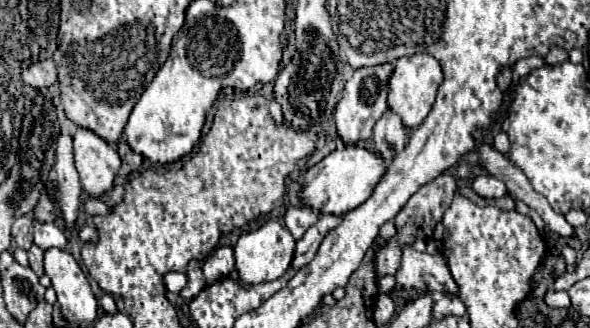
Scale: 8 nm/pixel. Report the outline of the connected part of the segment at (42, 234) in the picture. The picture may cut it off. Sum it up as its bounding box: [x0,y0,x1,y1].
[33,221,67,249]

